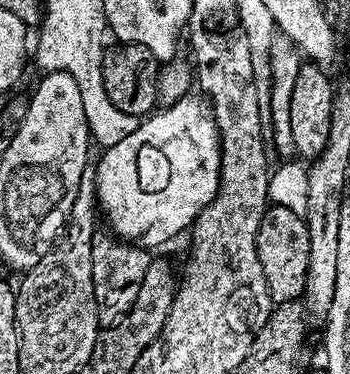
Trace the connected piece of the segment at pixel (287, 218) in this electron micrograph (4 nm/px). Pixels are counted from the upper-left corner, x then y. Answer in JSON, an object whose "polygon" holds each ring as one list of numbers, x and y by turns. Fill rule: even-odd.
{"polygon":[[268,205,261,216,261,228,257,228,257,260,261,260,261,269,265,271,265,284,272,303,298,302,304,297,309,266,309,232,300,214,289,212,284,206]]}

